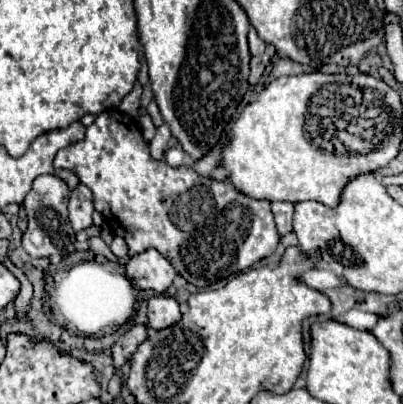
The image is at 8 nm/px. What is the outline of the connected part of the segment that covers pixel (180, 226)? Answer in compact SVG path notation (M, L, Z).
M106 110L106 112L100 112L100 114L96 116L96 120L92 122L92 126L88 126L84 140L74 142L74 144L70 144L70 146L66 146L66 148L62 148L62 150L56 152L54 166L56 166L56 168L72 170L72 172L78 176L80 184L84 184L84 186L88 186L88 188L92 190L94 208L104 216L104 220L108 222L108 226L112 228L112 232L118 234L118 236L122 236L122 238L126 240L126 244L128 244L128 258L132 258L132 256L136 256L136 254L142 254L142 252L148 250L148 248L156 248L166 260L170 260L170 264L178 270L178 274L180 274L182 278L186 278L188 282L192 282L192 284L198 286L198 288L208 288L208 286L212 286L212 284L216 284L216 282L220 282L220 280L224 280L224 278L234 276L236 272L242 272L242 270L250 268L254 262L258 262L258 260L270 256L270 254L276 250L276 246L278 246L280 236L278 236L278 232L276 232L276 226L274 226L274 218L272 218L272 210L270 210L270 202L268 202L268 200L254 200L254 198L250 198L250 196L238 192L230 182L216 182L216 180L204 178L204 176L196 174L192 168L186 168L186 166L172 168L172 166L168 166L168 164L162 162L162 160L154 160L154 158L150 156L150 146L148 146L148 142L142 138L142 132L140 132L140 128L138 128L138 122L132 120L132 118L128 118L128 116L124 116L124 114L120 114L120 110Z

